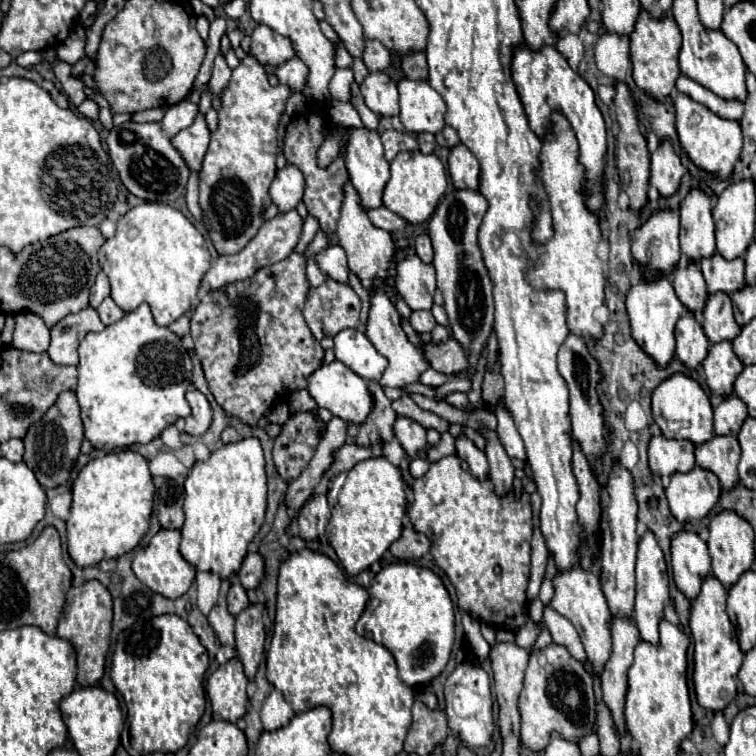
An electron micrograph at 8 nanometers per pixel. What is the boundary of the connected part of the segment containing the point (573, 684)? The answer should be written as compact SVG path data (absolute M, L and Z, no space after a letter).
M553 642L529 656L517 708L521 714L521 742L529 750L543 750L553 730L563 734L567 740L579 742L579 738L589 734L595 726L593 678L585 672L583 664L567 652L565 646Z

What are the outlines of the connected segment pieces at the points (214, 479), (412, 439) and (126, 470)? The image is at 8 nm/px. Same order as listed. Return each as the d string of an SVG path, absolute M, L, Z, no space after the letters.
M257 438L223 444L203 462L195 462L185 480L185 524L181 554L197 570L229 578L241 568L247 546L259 532L267 510L267 474L263 448Z
M397 418L397 422L395 422L395 436L397 436L399 444L403 446L403 450L407 452L409 458L415 458L417 452L427 446L425 428L419 426L417 422L409 420L409 418Z
M128 448L91 460L73 482L73 504L67 520L67 550L81 568L131 552L149 530L155 486L147 460Z

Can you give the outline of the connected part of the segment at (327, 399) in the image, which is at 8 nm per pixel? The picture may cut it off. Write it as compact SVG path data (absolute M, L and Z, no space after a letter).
M333 360L331 364L323 364L311 376L307 376L307 390L309 390L309 396L317 402L317 406L327 408L333 416L339 416L351 424L365 422L365 418L371 412L373 398L367 390L367 380L357 376L339 360Z

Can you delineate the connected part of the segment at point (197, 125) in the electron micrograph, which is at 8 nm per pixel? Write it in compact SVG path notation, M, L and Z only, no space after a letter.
M197 114L193 124L185 130L181 130L175 138L173 138L173 146L181 152L181 156L185 158L187 166L191 170L199 170L203 156L207 152L207 144L209 144L209 128L205 122L205 114Z

